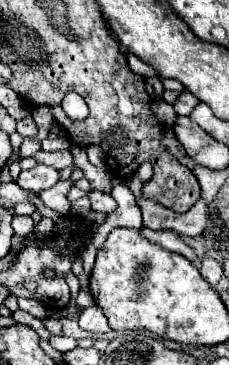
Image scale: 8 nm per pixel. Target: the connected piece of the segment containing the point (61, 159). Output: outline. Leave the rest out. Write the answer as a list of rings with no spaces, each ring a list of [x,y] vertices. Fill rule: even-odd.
[[[40,150],[32,158],[48,166],[54,166],[57,170],[64,169],[73,164],[73,158],[69,150],[51,153]]]

